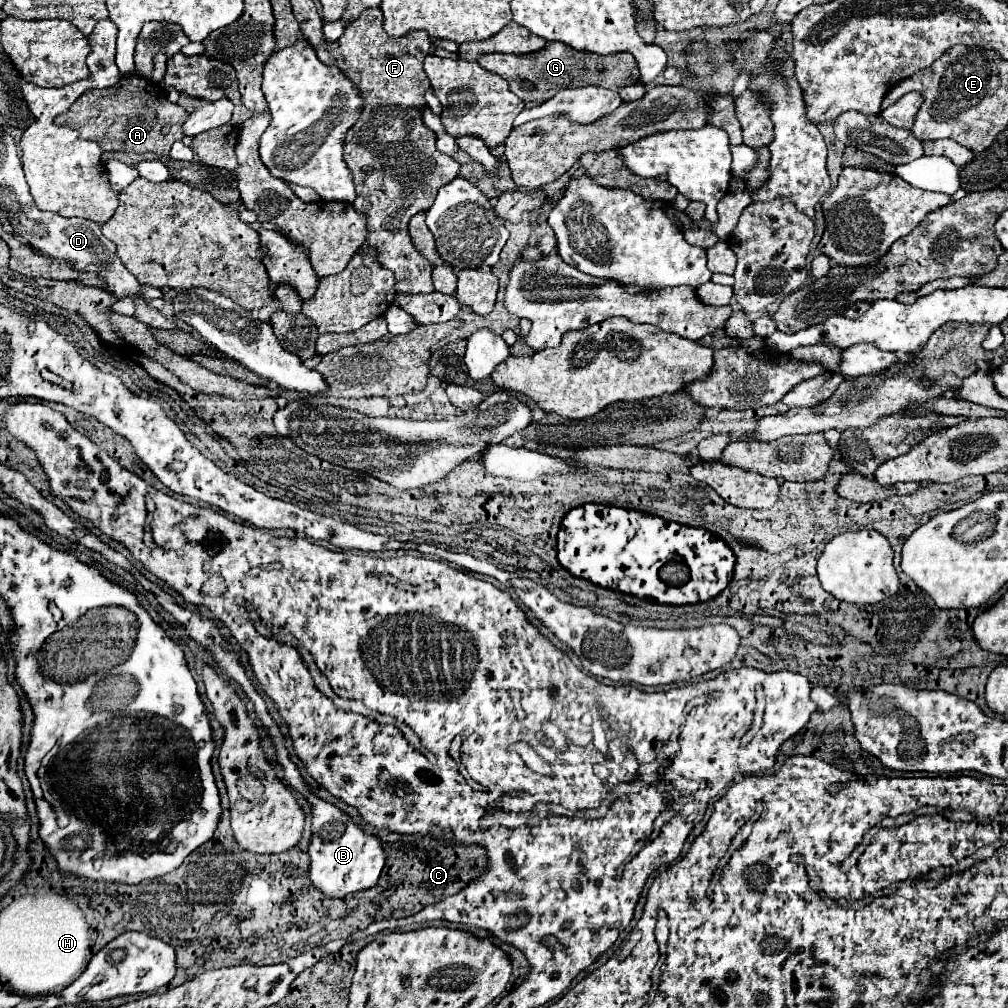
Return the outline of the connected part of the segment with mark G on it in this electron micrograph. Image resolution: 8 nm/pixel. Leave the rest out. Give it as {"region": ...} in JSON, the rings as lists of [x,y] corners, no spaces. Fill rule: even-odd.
{"region":[[[547,42],[543,50],[527,54],[527,56],[507,56],[507,54],[485,54],[477,60],[485,70],[495,72],[499,76],[503,76],[509,86],[511,92],[517,94],[525,106],[537,106],[541,102],[545,102],[545,98],[551,98],[557,90],[561,88],[579,88],[579,86],[587,86],[587,84],[595,84],[595,86],[603,86],[609,90],[619,90],[623,86],[635,84],[639,82],[639,68],[637,68],[637,60],[625,52],[625,54],[609,54],[609,56],[599,56],[593,52],[577,52],[571,46],[565,46],[561,42]],[[527,80],[531,82],[535,88],[529,92],[525,88],[521,88],[521,82]]]}

